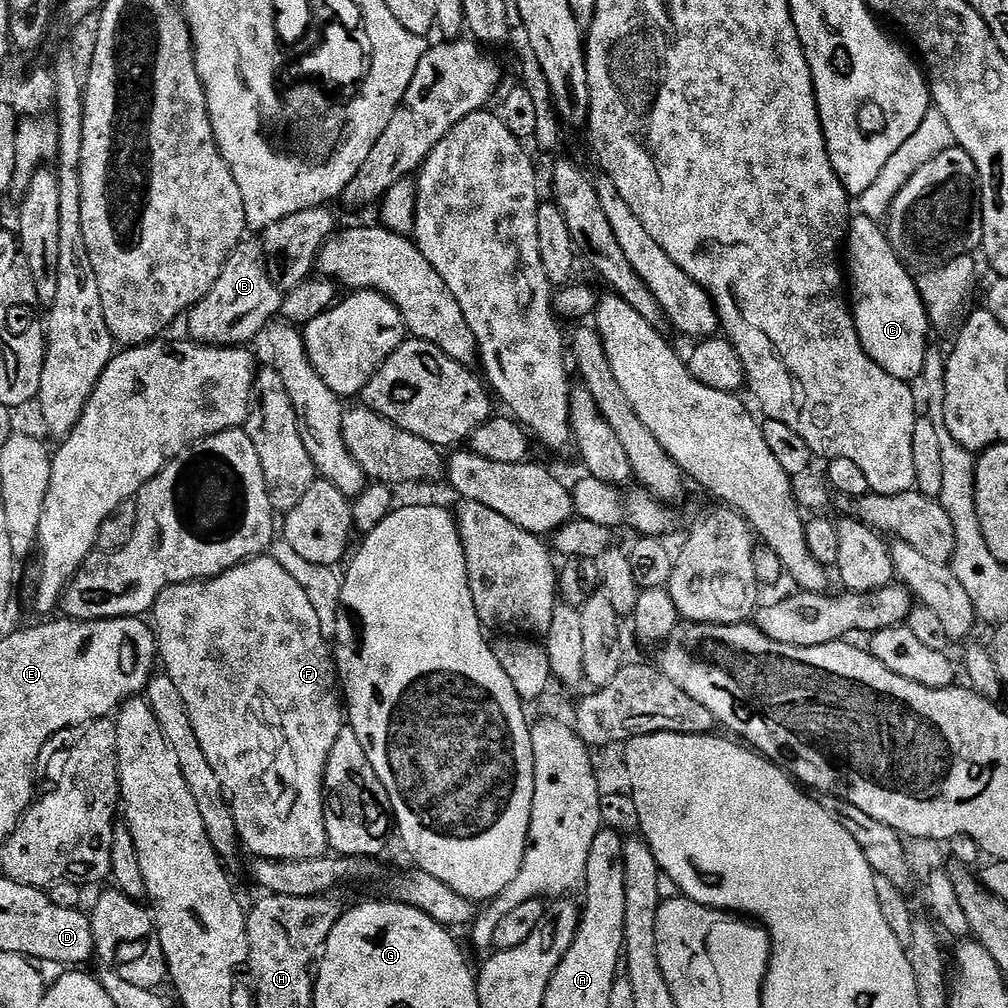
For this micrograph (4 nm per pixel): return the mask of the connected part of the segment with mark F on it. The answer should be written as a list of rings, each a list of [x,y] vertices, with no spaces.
[[[271,555],[253,556],[250,560],[226,570],[211,580],[193,580],[191,584],[171,584],[165,588],[156,600],[154,609],[154,631],[158,645],[158,660],[163,671],[178,686],[178,694],[182,694],[182,702],[186,702],[186,714],[190,714],[190,726],[194,726],[194,734],[198,734],[198,743],[202,745],[202,754],[206,754],[206,762],[214,766],[214,774],[218,774],[224,783],[224,791],[230,797],[234,822],[238,826],[238,834],[243,847],[248,848],[256,858],[265,860],[305,860],[318,858],[329,851],[326,838],[326,822],[324,821],[324,771],[330,758],[330,750],[334,750],[334,738],[346,727],[346,708],[342,703],[342,692],[338,687],[336,661],[330,651],[329,641],[322,638],[322,626],[318,626],[318,613],[310,598],[306,598],[306,590],[274,562]]]

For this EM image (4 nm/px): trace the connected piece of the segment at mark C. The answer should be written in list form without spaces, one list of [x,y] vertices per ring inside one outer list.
[[[859,214],[849,219],[846,229],[846,288],[850,293],[850,311],[858,338],[868,357],[882,366],[886,374],[905,382],[915,382],[922,374],[926,362],[930,323],[917,281],[908,272],[911,272],[909,265],[890,246],[885,229],[877,221]]]

